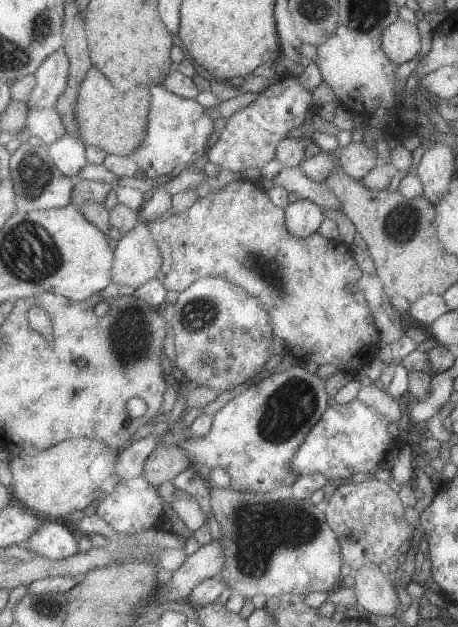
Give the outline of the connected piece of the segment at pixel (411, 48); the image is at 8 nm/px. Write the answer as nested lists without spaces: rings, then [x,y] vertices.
[[[398,19],[383,30],[381,47],[395,66],[410,68],[418,59],[421,40],[415,23]]]

